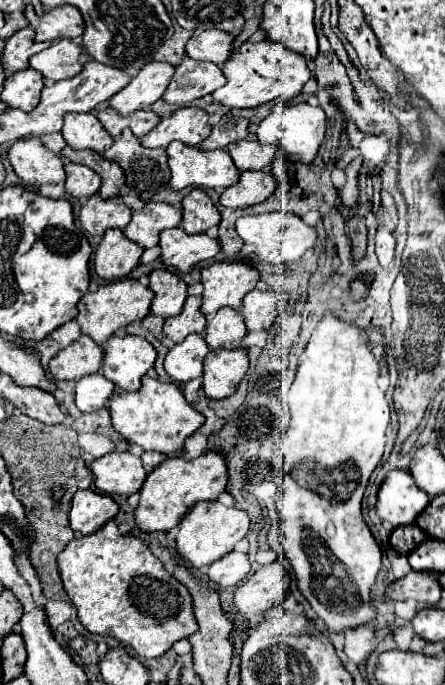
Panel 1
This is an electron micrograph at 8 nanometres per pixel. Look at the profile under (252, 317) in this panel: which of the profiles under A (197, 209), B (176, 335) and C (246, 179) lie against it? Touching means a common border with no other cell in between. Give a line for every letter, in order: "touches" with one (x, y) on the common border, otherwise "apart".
A: apart
B: apart
C: apart

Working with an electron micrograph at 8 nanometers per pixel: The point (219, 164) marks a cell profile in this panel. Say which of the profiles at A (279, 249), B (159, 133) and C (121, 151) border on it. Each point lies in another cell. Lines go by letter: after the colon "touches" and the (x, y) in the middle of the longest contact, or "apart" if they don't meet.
A: apart
B: touches (183, 143)
C: touches (168, 166)

